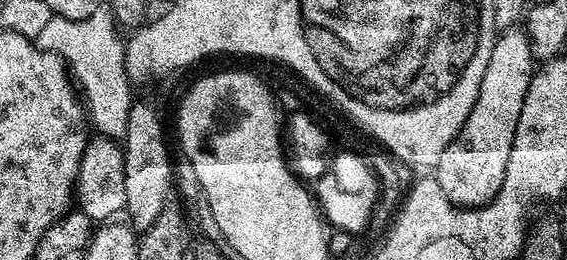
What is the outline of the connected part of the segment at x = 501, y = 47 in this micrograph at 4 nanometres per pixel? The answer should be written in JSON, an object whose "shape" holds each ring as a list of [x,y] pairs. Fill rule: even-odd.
{"shape":[[[505,28],[500,33],[497,39],[492,39],[493,51],[487,60],[475,104],[463,128],[457,133],[457,140],[446,148],[435,167],[435,177],[441,191],[455,206],[486,206],[501,191],[507,164],[513,156],[513,141],[519,116],[523,112],[523,100],[535,73],[533,48],[526,31]]]}

